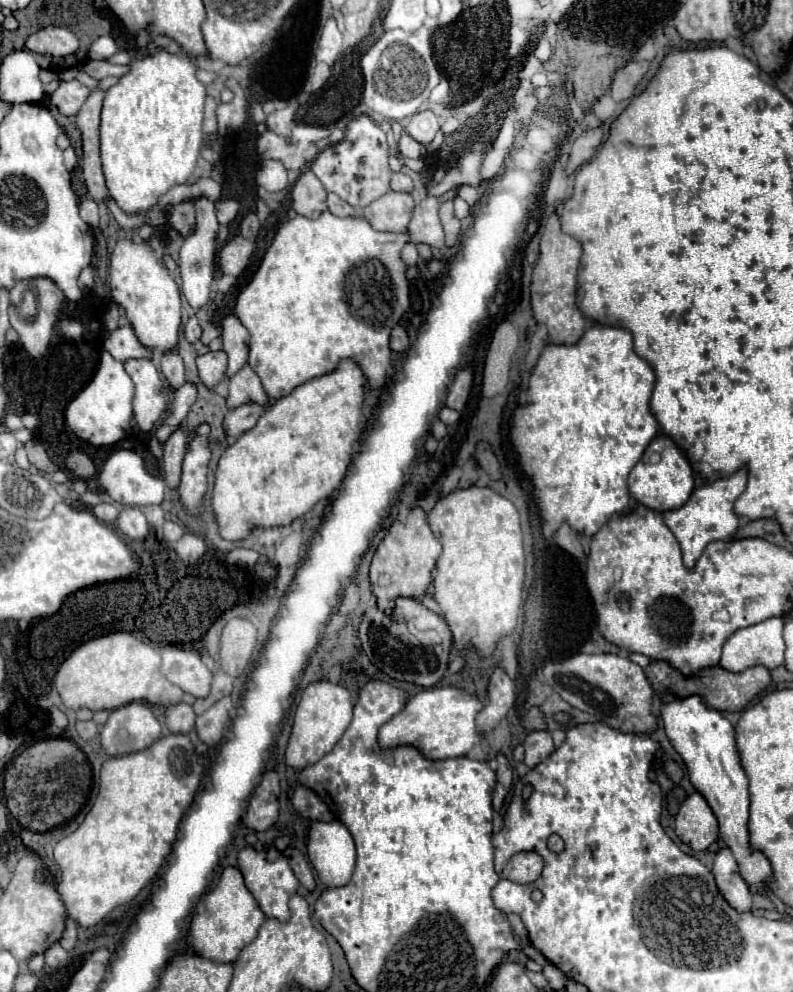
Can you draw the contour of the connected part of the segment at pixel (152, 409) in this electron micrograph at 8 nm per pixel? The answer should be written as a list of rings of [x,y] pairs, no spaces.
[[[127,359],[123,365],[135,383],[135,425],[143,435],[149,435],[167,409],[167,391],[161,373],[151,359]]]

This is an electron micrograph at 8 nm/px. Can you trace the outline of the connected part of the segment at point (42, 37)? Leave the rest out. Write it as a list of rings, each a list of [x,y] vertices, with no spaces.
[[[43,27],[41,31],[29,35],[25,47],[35,53],[49,53],[53,57],[64,57],[79,49],[79,39],[75,33],[63,27]]]

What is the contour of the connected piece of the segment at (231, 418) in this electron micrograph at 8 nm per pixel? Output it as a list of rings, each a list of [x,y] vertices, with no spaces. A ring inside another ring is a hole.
[[[247,403],[247,405],[241,405],[237,409],[231,409],[223,419],[225,433],[229,437],[239,437],[241,433],[255,427],[255,423],[263,415],[263,411],[265,411],[265,407],[255,405],[255,403]]]

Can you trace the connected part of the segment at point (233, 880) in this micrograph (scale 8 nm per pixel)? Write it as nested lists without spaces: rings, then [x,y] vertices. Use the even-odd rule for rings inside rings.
[[[227,867],[213,891],[203,895],[199,905],[195,907],[195,915],[189,925],[191,949],[195,955],[205,957],[215,963],[235,963],[239,951],[255,939],[259,925],[265,921],[257,901],[251,897],[247,887],[243,885],[243,875],[235,867]]]

